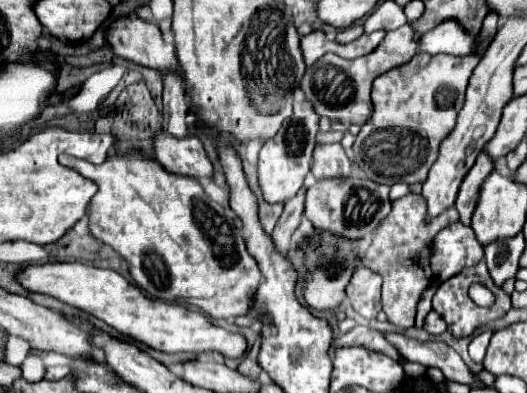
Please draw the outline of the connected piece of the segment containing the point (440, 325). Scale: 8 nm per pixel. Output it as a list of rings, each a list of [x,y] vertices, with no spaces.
[[[431,310],[431,312],[427,314],[427,318],[425,318],[423,328],[425,328],[427,332],[431,332],[431,334],[443,334],[443,332],[447,330],[447,324],[445,324],[445,320],[443,320],[435,310]]]

